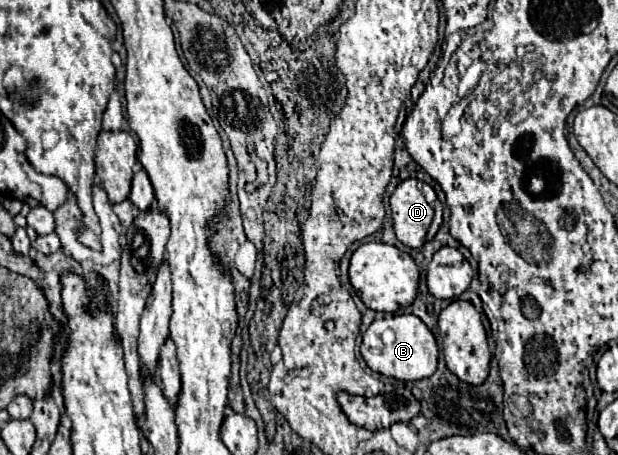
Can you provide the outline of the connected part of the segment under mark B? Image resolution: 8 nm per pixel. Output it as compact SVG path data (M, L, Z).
M384 314L382 318L376 318L370 324L370 328L364 332L360 352L366 364L374 372L392 376L398 380L428 378L436 372L436 364L438 364L436 338L428 330L428 326L414 314Z

